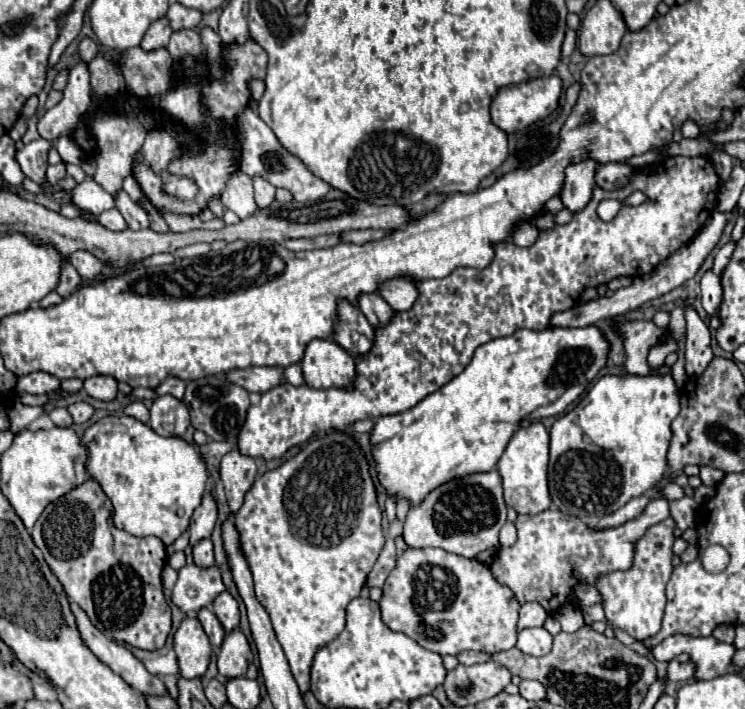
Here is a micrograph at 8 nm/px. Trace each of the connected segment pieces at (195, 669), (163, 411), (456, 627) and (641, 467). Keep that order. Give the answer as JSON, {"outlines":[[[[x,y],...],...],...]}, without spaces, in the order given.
{"outlines":[[[[184,617],[174,633],[174,651],[180,663],[180,675],[186,679],[202,677],[208,669],[212,647],[196,617]]],[[[160,395],[154,399],[150,407],[150,427],[158,435],[176,435],[182,437],[184,431],[190,425],[190,415],[186,405],[172,397],[172,395]]],[[[434,547],[406,549],[398,557],[392,573],[388,575],[378,605],[382,611],[382,621],[388,629],[404,633],[410,639],[414,639],[420,647],[440,655],[458,655],[460,651],[466,649],[496,653],[512,649],[516,645],[516,635],[518,635],[516,623],[518,623],[520,603],[516,601],[514,593],[506,585],[498,583],[498,579],[494,577],[488,565],[476,559],[452,555],[444,549],[434,549]]],[[[604,375],[566,415],[550,429],[550,495],[566,515],[590,521],[614,513],[630,499],[654,489],[666,471],[666,453],[672,439],[670,423],[680,411],[680,389],[672,375]]]]}

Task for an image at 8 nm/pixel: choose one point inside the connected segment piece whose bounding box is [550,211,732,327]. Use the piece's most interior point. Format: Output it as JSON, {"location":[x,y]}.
{"location":[680,266]}

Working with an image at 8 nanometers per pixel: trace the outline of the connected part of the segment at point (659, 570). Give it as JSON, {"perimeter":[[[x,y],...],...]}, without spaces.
{"perimeter":[[[668,517],[662,523],[652,525],[634,543],[634,563],[626,571],[612,571],[596,579],[596,589],[602,595],[602,607],[612,627],[626,631],[634,639],[646,639],[660,631],[664,605],[666,605],[666,583],[672,575],[672,543],[674,543],[674,519]]]}

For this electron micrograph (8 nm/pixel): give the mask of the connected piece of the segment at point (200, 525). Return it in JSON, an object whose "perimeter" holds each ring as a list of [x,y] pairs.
{"perimeter":[[[206,493],[204,499],[202,499],[202,505],[194,511],[192,515],[192,523],[190,523],[190,547],[186,547],[184,553],[188,557],[188,563],[192,561],[192,547],[204,539],[204,537],[210,537],[212,529],[214,529],[214,523],[218,519],[218,505],[216,505],[216,499],[212,497],[212,493]]]}

